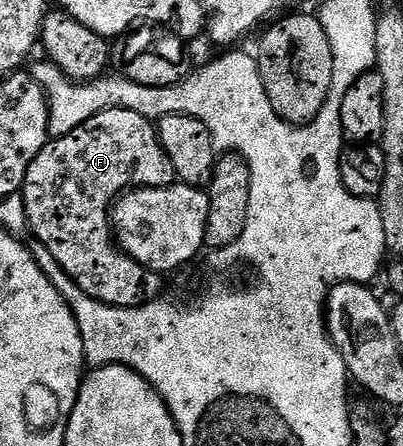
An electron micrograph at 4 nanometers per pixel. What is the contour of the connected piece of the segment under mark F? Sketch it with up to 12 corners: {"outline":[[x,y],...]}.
{"outline":[[105,109],[23,186],[36,240],[84,293],[136,309],[163,277],[121,252],[126,191],[178,184],[157,126]]}

